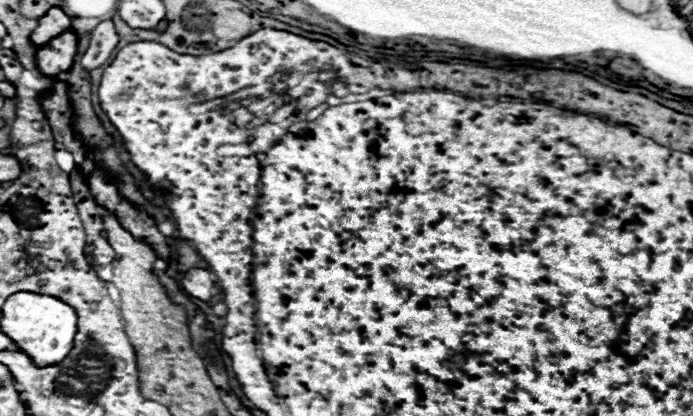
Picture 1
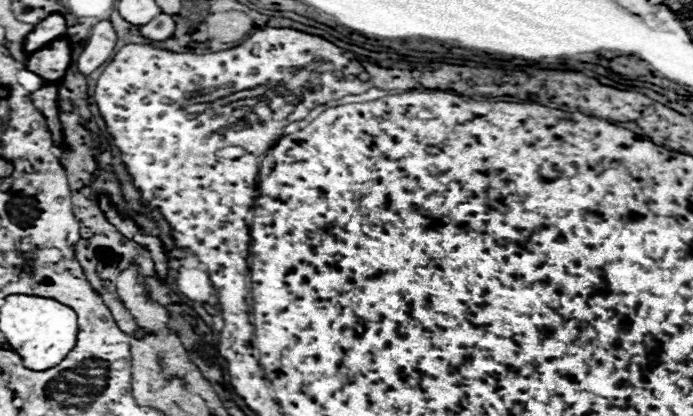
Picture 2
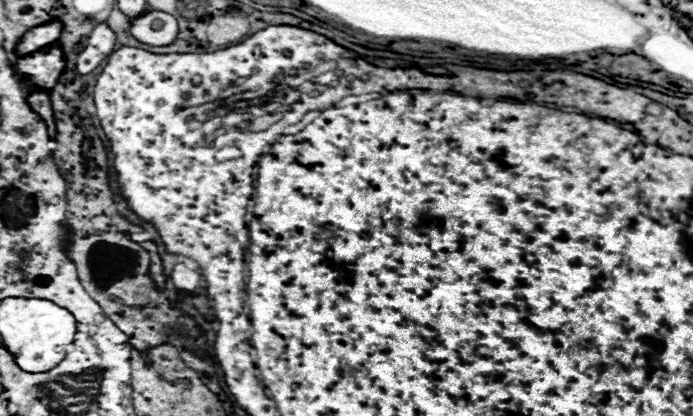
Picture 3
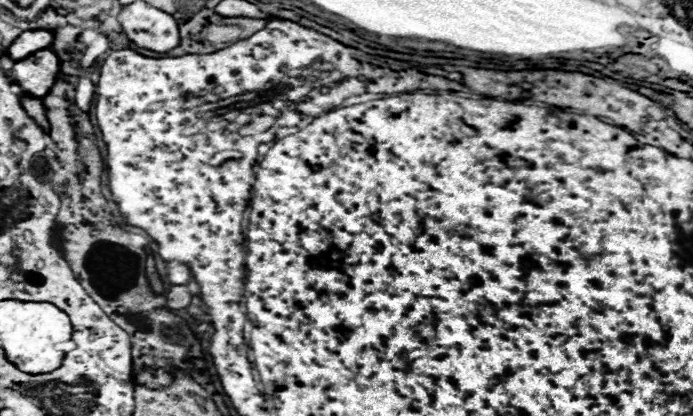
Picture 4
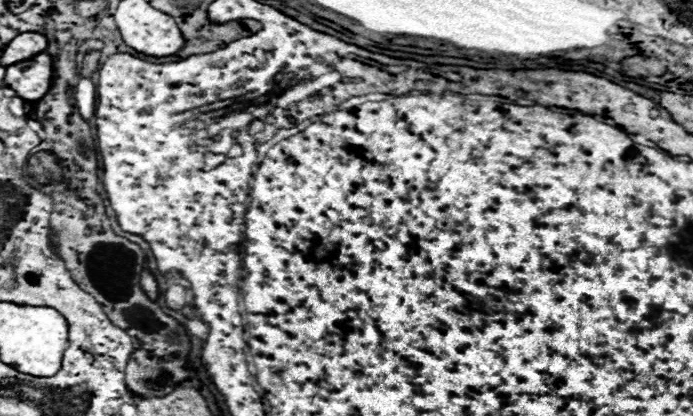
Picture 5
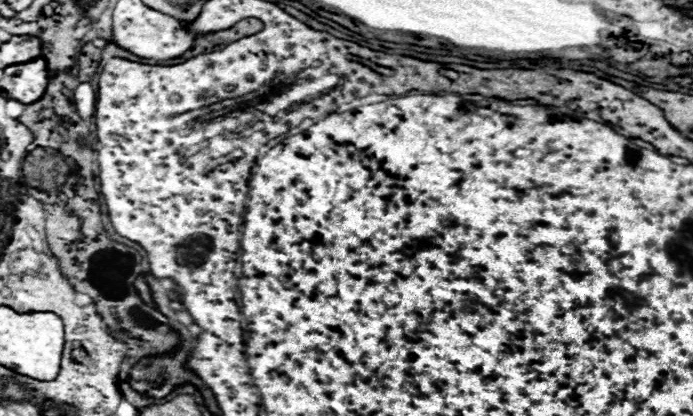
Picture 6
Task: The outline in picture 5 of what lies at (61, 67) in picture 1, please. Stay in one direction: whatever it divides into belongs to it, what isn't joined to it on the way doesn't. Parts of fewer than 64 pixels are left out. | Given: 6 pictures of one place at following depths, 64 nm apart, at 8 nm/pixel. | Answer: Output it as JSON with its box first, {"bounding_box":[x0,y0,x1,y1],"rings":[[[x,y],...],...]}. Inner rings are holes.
{"bounding_box":[4,52,52,102],"rings":[[[40,52],[24,62],[16,62],[6,68],[4,84],[16,90],[16,96],[28,102],[38,102],[52,84],[52,58]]]}

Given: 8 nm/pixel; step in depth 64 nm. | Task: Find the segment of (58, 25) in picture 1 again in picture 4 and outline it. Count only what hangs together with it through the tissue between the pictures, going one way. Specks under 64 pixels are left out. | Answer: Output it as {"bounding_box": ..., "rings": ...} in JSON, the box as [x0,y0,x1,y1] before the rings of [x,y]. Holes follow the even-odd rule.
{"bounding_box":[8,30,54,60],"rings":[[[26,30],[20,34],[20,38],[16,38],[16,42],[12,42],[12,46],[8,48],[8,56],[12,60],[22,60],[36,50],[48,48],[52,40],[54,34],[50,30]]]}

